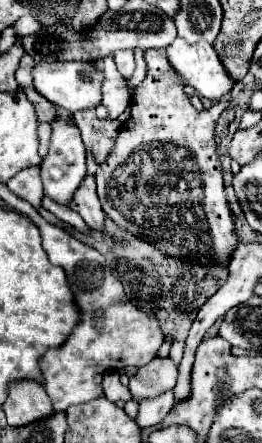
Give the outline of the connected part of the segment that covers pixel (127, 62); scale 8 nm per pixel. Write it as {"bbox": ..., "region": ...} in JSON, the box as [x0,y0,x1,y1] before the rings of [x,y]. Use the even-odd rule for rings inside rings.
{"bbox":[114,51,136,79],"region":[[[118,51],[118,53],[114,53],[114,59],[116,59],[118,71],[120,71],[126,79],[132,77],[134,67],[136,67],[136,63],[134,63],[134,53],[132,53],[132,51]]]}

